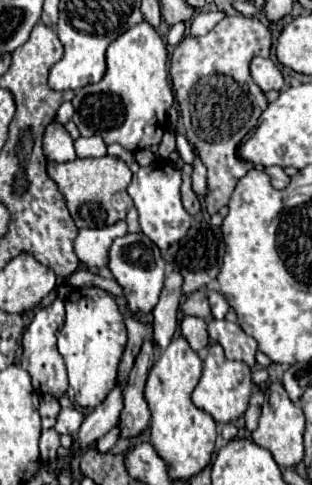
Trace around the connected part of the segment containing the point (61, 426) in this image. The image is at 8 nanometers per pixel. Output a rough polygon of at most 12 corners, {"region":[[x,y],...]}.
{"region":[[62,409],[54,429],[74,435],[82,415],[76,409]]}

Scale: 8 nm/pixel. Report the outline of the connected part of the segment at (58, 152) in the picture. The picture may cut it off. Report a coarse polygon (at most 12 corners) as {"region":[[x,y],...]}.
{"region":[[58,121],[44,133],[44,155],[64,163],[76,159],[74,139]]}

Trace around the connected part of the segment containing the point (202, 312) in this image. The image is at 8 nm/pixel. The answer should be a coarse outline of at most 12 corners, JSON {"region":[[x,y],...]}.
{"region":[[198,289],[182,305],[184,315],[210,319],[206,289]]}

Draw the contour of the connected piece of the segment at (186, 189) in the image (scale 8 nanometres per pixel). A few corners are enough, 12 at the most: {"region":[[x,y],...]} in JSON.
{"region":[[192,165],[182,167],[182,205],[190,215],[200,211],[192,191]]}

